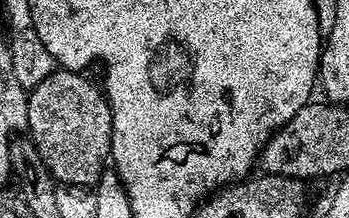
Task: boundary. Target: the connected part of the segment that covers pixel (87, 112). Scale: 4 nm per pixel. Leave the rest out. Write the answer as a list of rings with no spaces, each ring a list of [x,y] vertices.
[[[56,69],[52,75],[45,77],[45,81],[41,81],[41,85],[30,88],[26,130],[35,143],[37,153],[41,153],[41,161],[48,163],[47,172],[55,178],[56,184],[94,188],[108,166],[111,154],[111,104],[107,102],[106,94],[98,86],[95,88],[85,76],[78,71]]]

